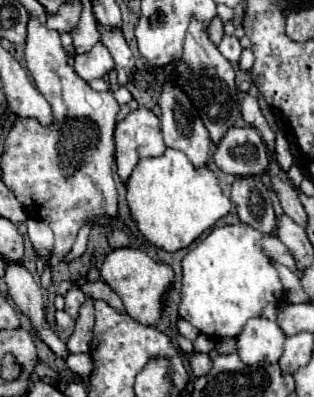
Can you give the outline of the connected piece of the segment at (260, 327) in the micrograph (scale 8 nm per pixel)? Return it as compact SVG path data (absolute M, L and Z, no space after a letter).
M258 316L246 322L244 330L236 340L238 340L238 354L242 362L264 364L264 362L280 360L284 352L286 334L282 332L276 320Z

